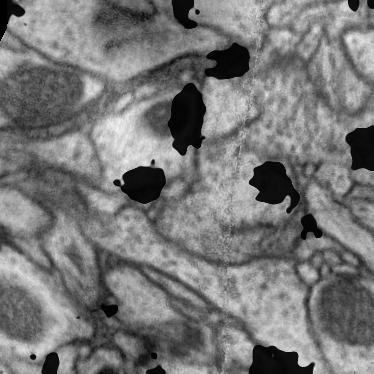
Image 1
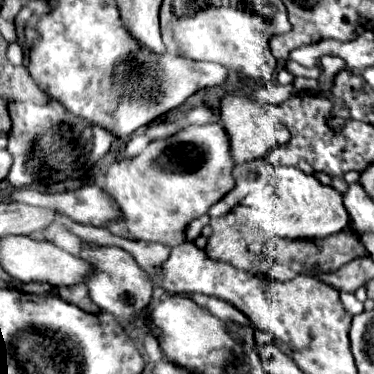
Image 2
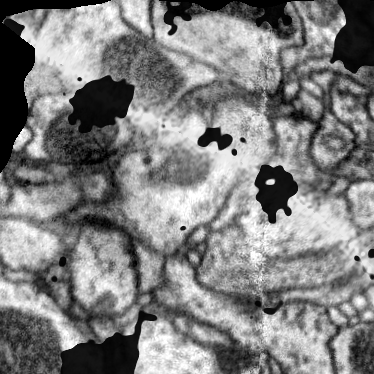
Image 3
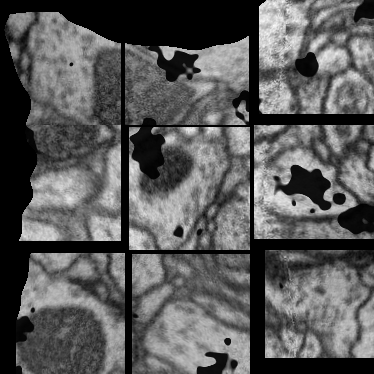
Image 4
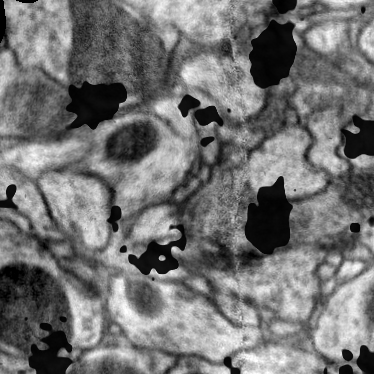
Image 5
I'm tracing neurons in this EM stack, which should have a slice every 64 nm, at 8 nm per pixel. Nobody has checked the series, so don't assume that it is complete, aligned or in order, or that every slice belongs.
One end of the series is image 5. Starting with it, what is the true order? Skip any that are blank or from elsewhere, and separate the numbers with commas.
5, 4, 3, 2, 1

